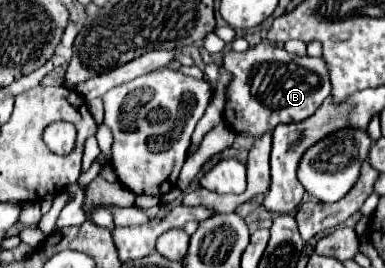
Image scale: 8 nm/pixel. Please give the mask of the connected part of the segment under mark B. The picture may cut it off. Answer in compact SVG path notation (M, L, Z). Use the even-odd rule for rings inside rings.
M258 44L246 52L230 50L228 54L224 54L222 64L228 72L234 74L228 90L228 102L224 108L224 122L230 124L238 134L246 134L252 138L274 130L276 124L290 124L308 118L330 96L332 90L328 68L322 56L296 56L288 54L284 48Z

